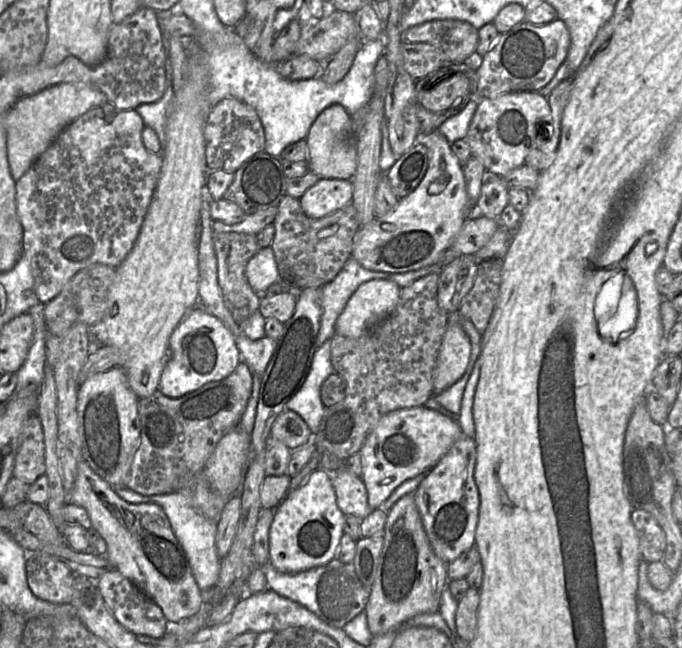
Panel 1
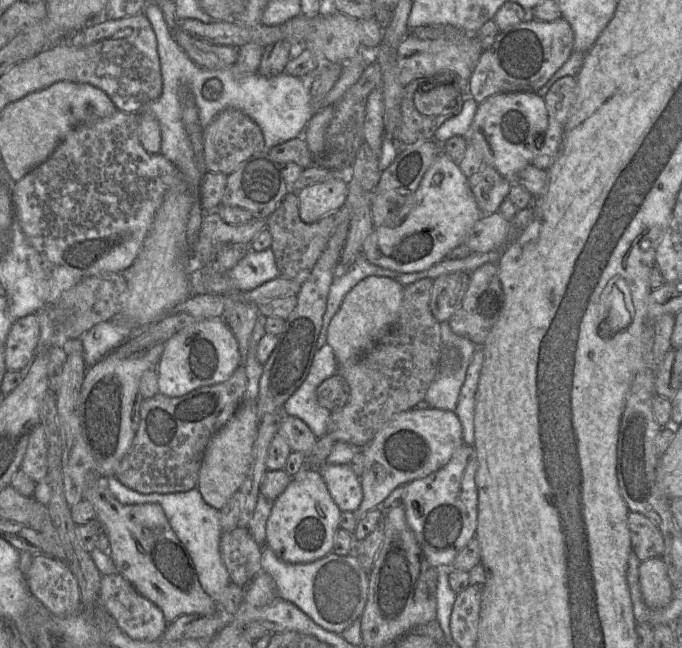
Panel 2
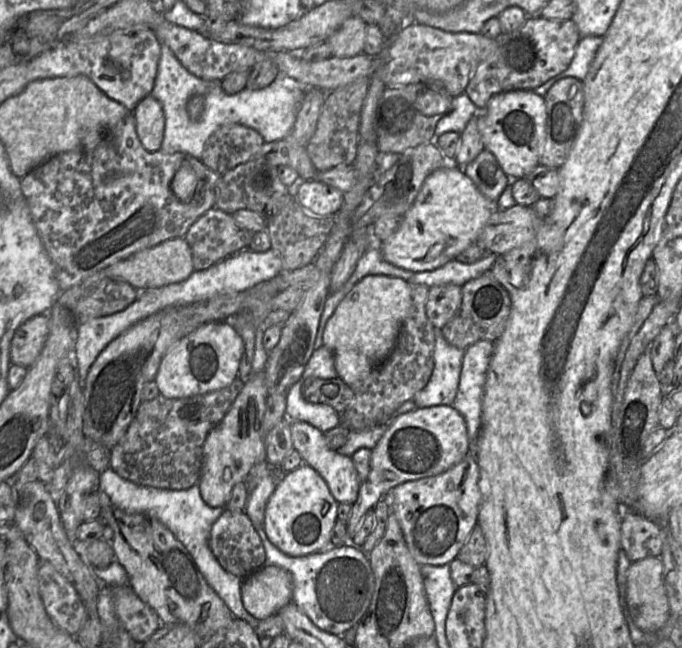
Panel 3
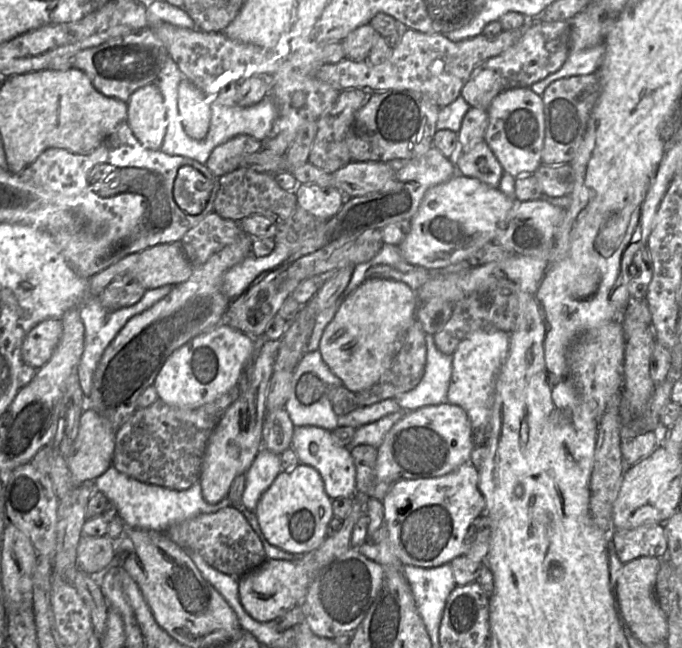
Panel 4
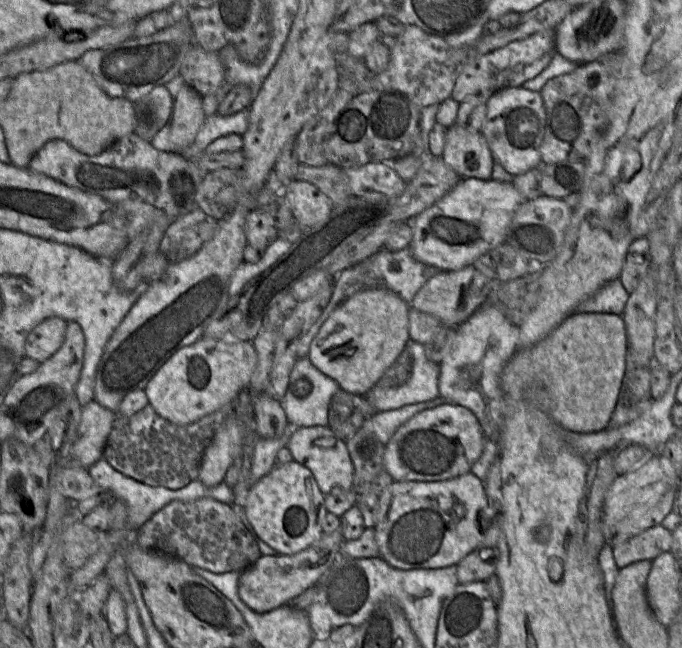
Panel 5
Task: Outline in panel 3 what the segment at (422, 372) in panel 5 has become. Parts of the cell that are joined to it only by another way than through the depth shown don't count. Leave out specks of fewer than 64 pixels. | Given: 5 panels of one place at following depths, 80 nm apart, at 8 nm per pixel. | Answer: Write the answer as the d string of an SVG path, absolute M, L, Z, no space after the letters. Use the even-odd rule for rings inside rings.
M434 328L434 367L426 386L411 400L417 408L452 406L456 397L464 350L450 345L442 330Z

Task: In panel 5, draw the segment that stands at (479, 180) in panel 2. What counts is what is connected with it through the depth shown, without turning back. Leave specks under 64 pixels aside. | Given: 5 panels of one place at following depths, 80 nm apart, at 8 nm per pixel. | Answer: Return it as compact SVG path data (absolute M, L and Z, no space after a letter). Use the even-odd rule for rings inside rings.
M457 123L449 127L441 158L461 178L491 179L494 158L481 131L467 130Z

